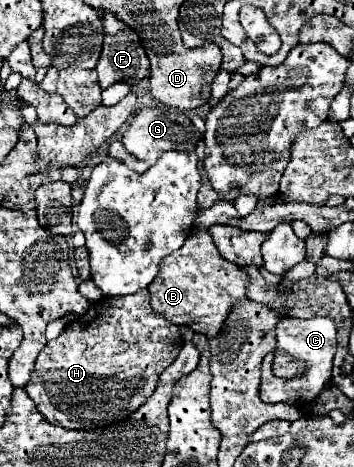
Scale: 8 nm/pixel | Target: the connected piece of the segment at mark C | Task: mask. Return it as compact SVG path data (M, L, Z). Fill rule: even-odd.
M282 317L276 323L276 345L290 355L308 363L308 373L296 379L278 379L272 375L274 355L268 353L262 361L262 381L260 381L260 399L266 403L288 403L294 407L302 407L316 399L316 395L324 389L332 375L332 357L336 353L336 325L328 317L312 317L312 319L296 319Z

